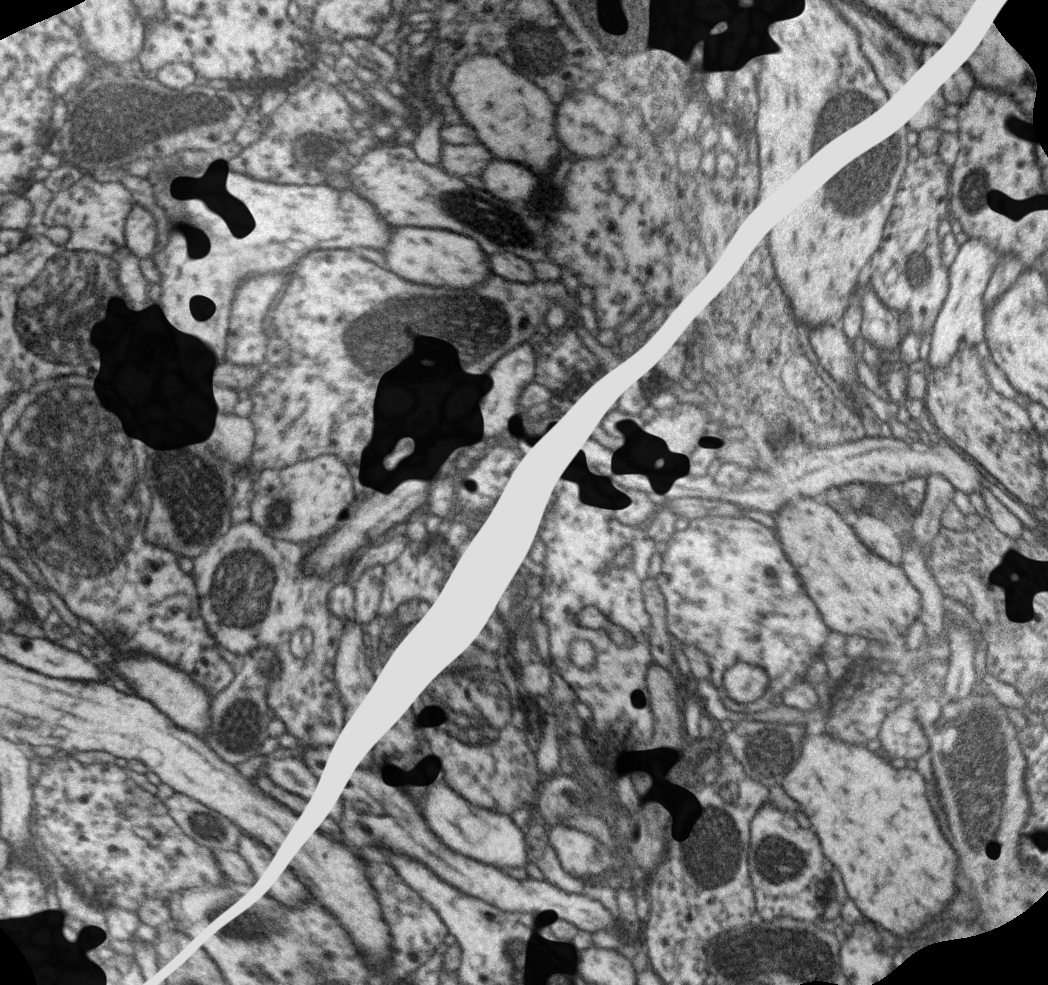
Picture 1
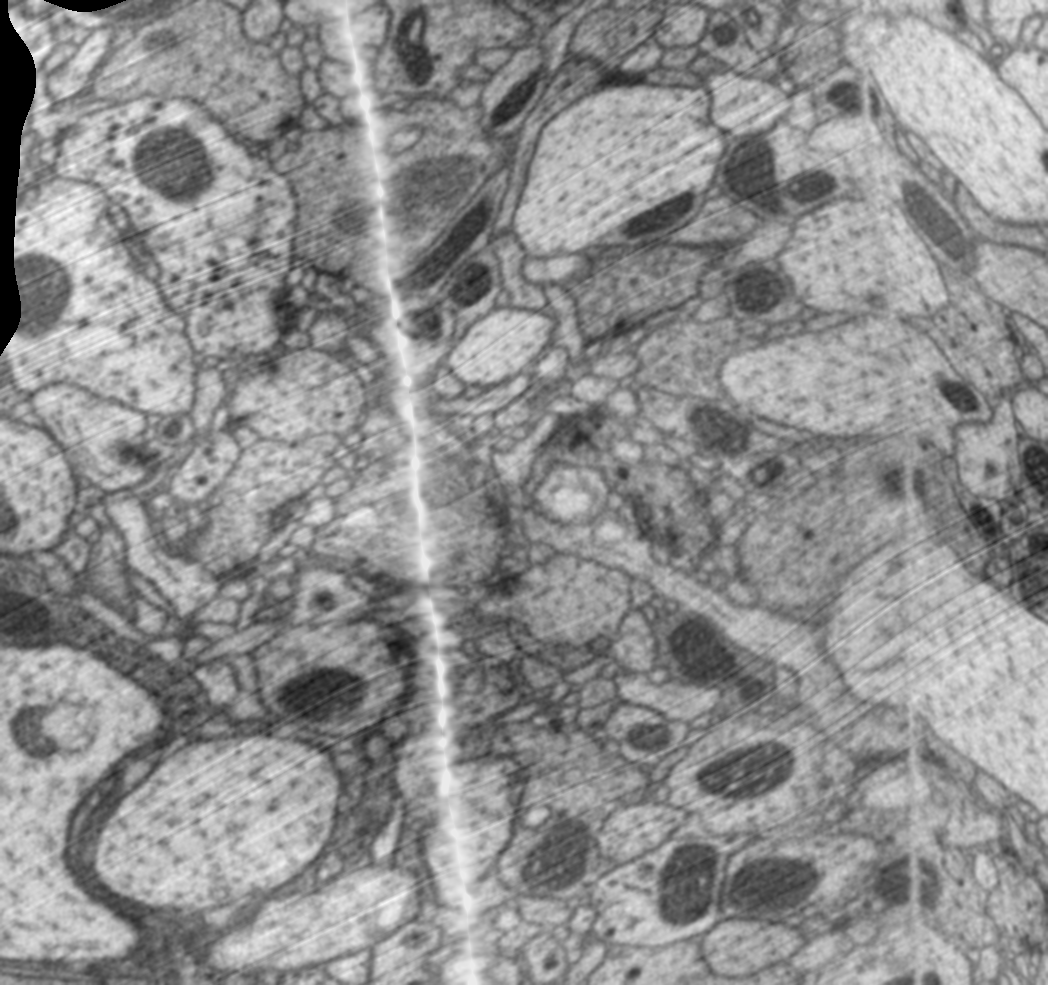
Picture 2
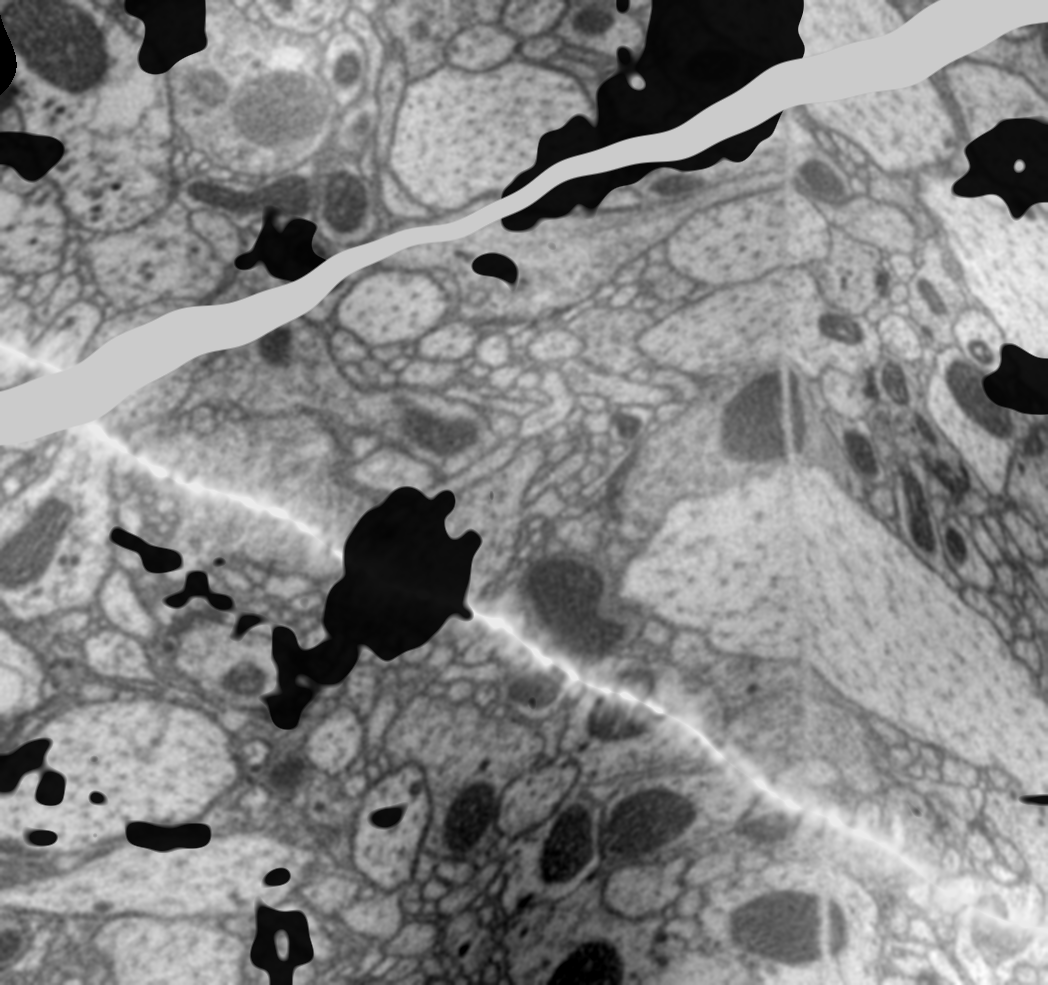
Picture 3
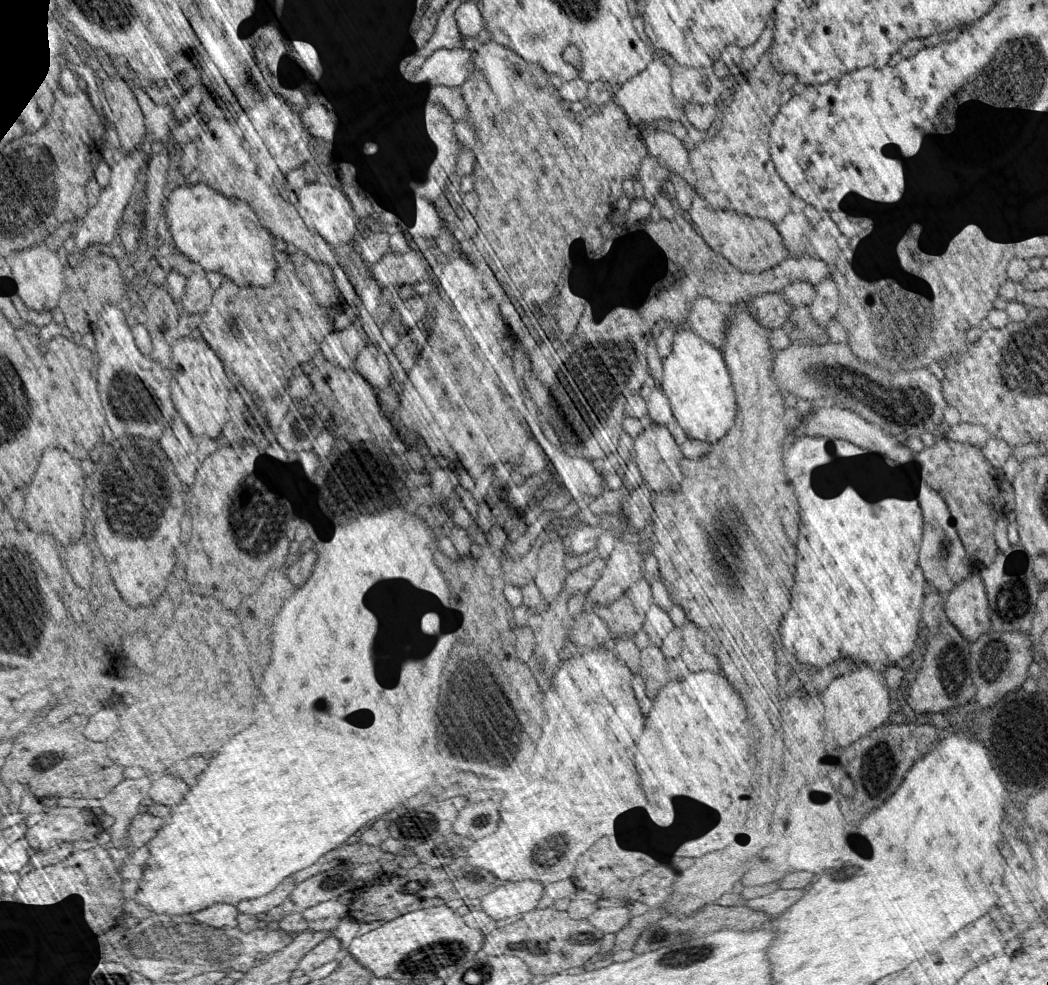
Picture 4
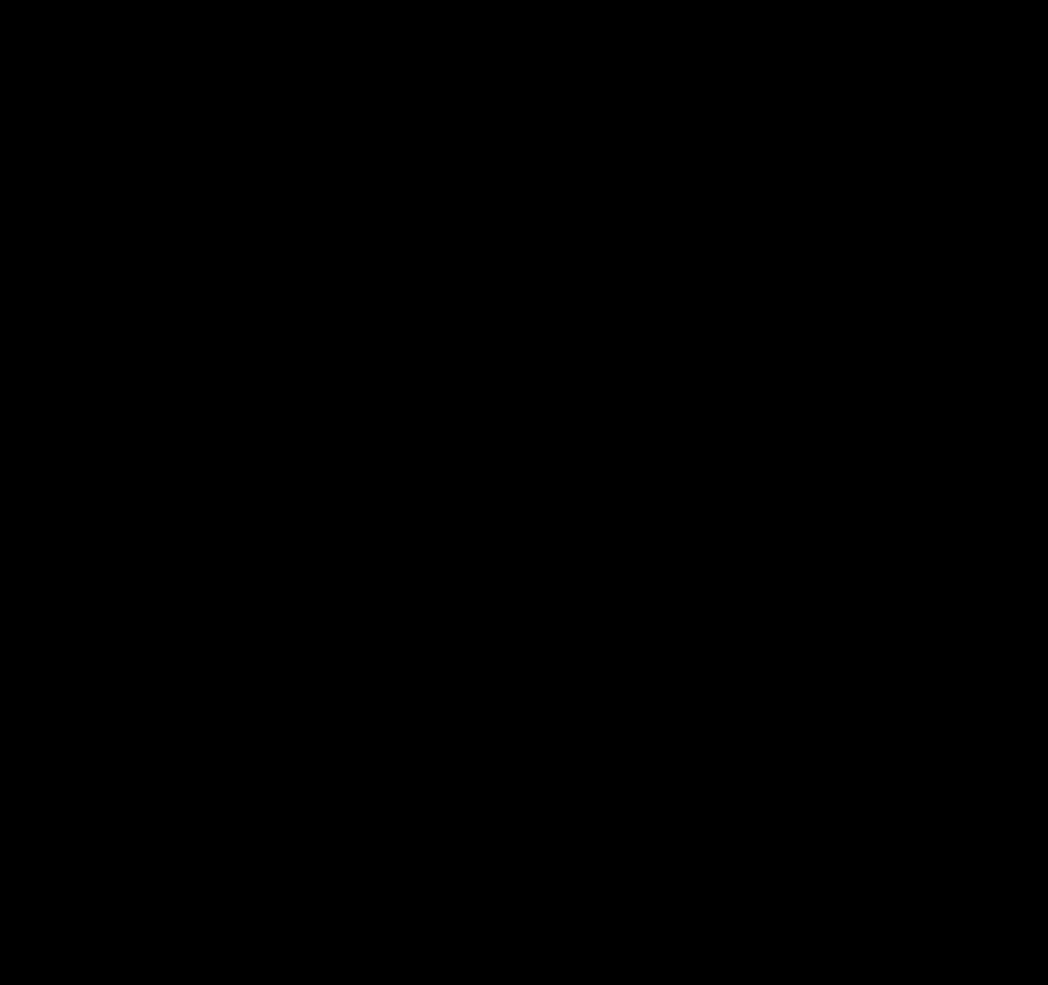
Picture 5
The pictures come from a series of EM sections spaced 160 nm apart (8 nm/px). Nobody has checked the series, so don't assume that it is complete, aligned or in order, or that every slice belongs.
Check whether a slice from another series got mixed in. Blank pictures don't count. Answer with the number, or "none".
1

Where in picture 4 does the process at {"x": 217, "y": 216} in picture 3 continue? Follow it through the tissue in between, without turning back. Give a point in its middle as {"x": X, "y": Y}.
{"x": 751, "y": 244}

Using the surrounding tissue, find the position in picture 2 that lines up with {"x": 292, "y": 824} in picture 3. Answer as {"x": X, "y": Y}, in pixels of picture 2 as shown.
{"x": 349, "y": 869}

